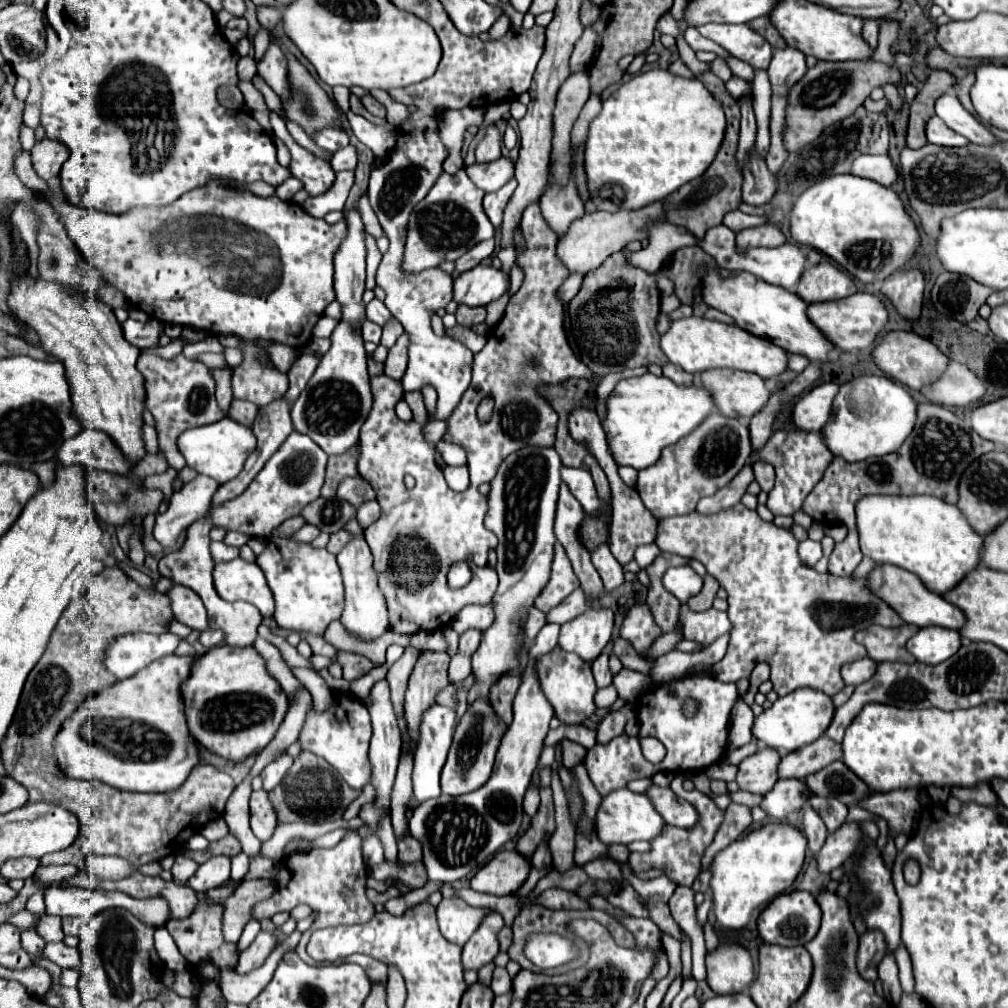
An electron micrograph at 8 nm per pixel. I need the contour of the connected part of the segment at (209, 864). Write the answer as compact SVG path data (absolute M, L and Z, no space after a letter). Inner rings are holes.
M215 855L203 865L199 865L197 873L189 879L189 887L193 891L209 891L211 887L219 887L229 879L231 873L231 857L227 855Z

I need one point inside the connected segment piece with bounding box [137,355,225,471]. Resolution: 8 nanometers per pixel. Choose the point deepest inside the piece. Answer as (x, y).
(179, 392)

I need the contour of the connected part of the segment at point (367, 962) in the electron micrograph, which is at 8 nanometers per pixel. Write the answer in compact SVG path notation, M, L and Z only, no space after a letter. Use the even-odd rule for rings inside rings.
M351 955L349 957L349 963L361 965L367 971L367 977L369 977L371 985L377 985L377 983L385 983L387 981L387 967L381 965L379 961L375 961L375 959L367 957L367 955Z

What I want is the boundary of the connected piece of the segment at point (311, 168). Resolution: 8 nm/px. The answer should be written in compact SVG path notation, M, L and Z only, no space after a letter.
M269 111L269 119L271 119L271 125L275 129L275 137L279 137L291 151L293 177L297 177L305 183L305 191L311 197L317 197L317 195L323 195L325 191L329 191L331 185L335 183L335 171L331 169L331 165L327 161L311 155L303 147L299 147L293 141L293 137L289 135L285 121L275 111Z

